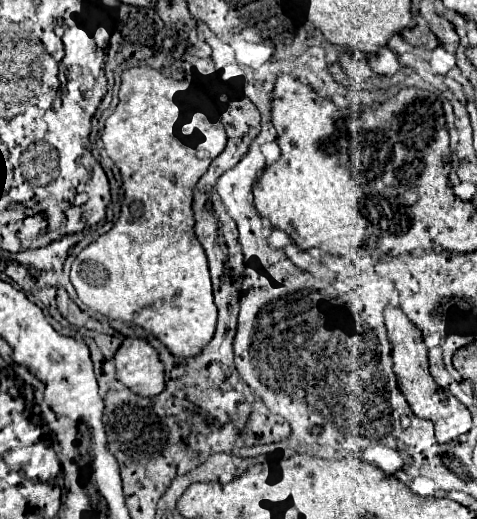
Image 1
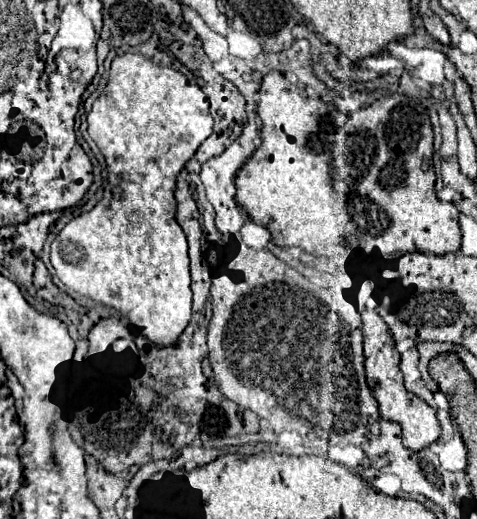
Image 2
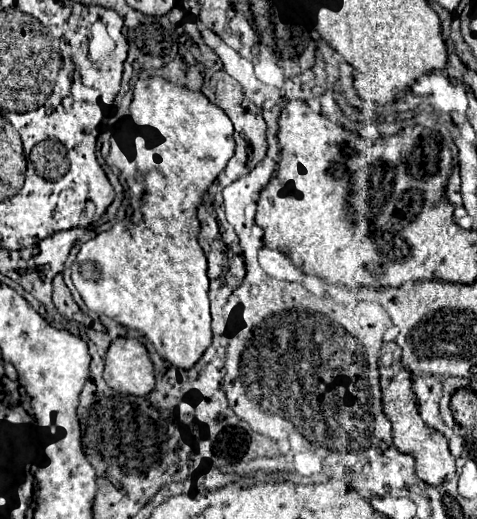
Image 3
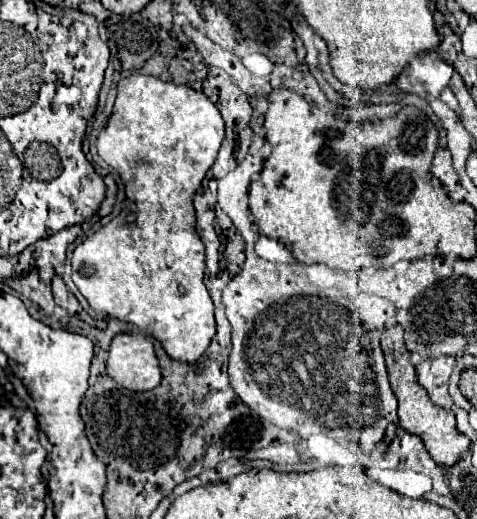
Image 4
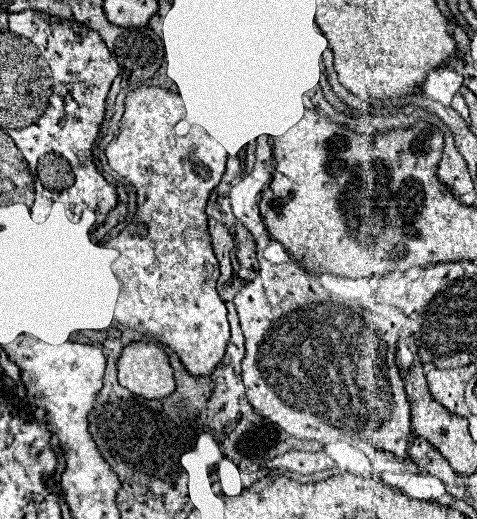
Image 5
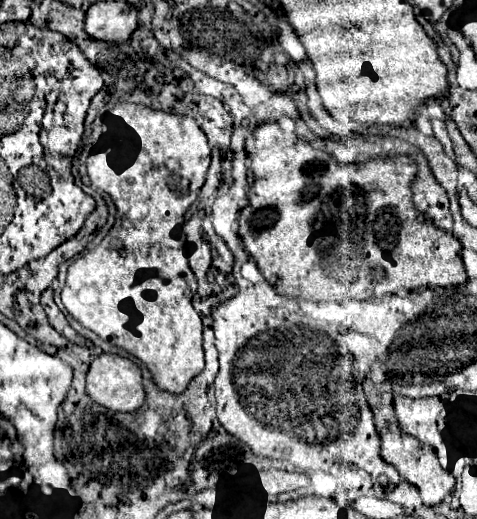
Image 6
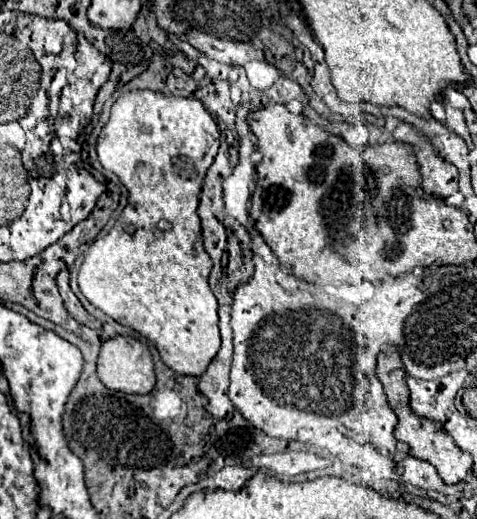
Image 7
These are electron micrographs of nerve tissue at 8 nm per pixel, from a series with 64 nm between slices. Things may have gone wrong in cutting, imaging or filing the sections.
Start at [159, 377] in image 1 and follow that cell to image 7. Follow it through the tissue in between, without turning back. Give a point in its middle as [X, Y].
[125, 364]

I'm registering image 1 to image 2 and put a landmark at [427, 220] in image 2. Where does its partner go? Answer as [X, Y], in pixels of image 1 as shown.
[445, 220]

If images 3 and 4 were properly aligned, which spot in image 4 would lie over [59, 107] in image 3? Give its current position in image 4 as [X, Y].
[46, 110]

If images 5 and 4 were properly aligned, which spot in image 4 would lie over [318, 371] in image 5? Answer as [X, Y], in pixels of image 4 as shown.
[302, 365]

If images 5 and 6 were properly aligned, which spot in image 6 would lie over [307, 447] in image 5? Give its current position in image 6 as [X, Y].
[278, 466]

